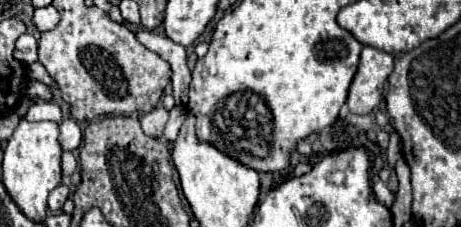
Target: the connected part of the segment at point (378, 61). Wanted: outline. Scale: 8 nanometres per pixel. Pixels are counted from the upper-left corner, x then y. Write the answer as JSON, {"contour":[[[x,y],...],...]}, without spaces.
{"contour":[[[364,47],[356,77],[348,91],[348,109],[358,115],[372,113],[382,101],[382,87],[394,69],[394,57],[376,47]]]}

